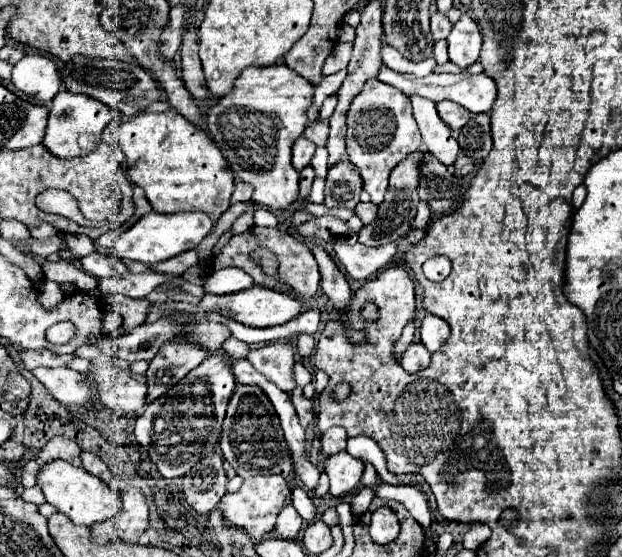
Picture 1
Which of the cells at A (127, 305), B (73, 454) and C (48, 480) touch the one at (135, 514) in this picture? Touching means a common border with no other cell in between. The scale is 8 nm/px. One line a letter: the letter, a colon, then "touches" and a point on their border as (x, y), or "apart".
A: apart
B: apart
C: touches (113, 516)

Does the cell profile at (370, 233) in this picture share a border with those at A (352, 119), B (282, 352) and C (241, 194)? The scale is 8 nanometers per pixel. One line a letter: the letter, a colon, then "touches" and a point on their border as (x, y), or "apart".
A: touches (391, 172)
B: apart
C: apart

